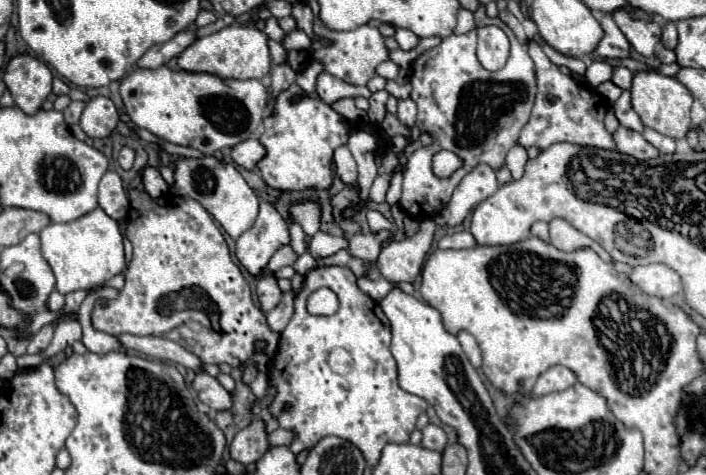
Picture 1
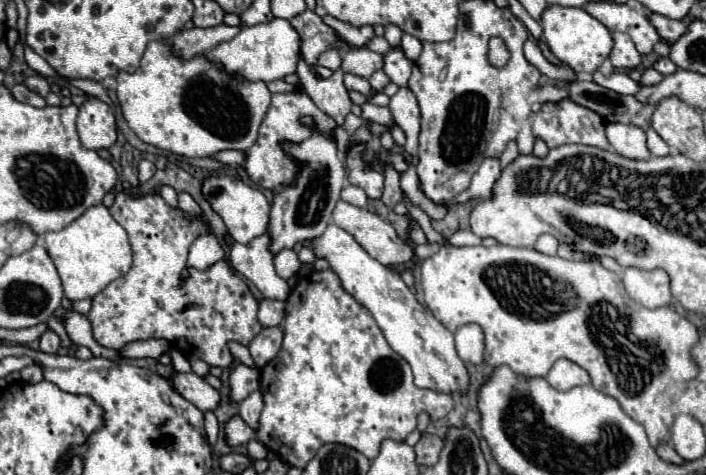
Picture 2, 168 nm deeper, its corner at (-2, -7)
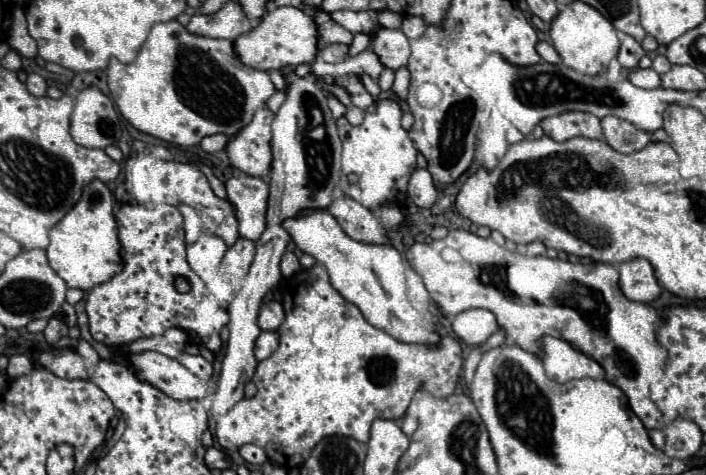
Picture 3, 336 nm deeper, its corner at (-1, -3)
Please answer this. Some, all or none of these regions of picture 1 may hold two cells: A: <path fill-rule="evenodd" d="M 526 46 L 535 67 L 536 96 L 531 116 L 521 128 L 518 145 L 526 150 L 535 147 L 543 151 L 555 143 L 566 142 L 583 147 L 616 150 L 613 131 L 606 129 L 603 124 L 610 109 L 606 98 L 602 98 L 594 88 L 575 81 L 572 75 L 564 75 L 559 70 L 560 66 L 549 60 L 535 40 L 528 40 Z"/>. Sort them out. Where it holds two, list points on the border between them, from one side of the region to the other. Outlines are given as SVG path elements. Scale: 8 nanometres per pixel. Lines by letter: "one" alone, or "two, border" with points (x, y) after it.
A: one

